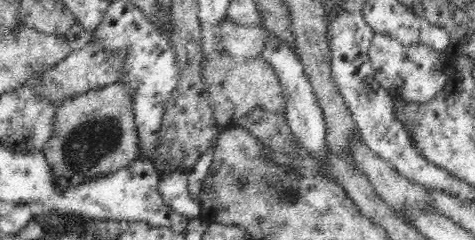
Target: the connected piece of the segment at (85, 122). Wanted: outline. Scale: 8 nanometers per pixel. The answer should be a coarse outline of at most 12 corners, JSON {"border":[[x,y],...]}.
{"border":[[131,90],[65,100],[42,152],[68,188],[139,159]]}

